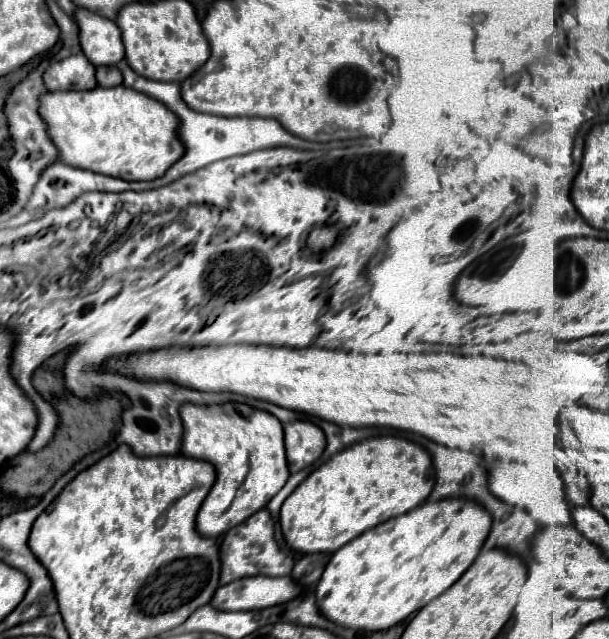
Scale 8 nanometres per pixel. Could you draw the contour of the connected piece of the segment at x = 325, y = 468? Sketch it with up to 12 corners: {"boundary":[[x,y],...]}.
{"boundary":[[367,438],[333,454],[281,506],[301,554],[333,554],[419,506],[423,446]]}

